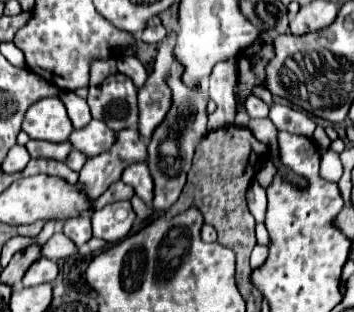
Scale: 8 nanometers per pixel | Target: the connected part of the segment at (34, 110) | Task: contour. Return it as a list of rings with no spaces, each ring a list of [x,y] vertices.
[[[41,98],[39,102],[31,104],[25,112],[23,130],[37,140],[49,142],[65,142],[73,130],[71,120],[67,118],[67,110],[63,102],[53,98]]]

